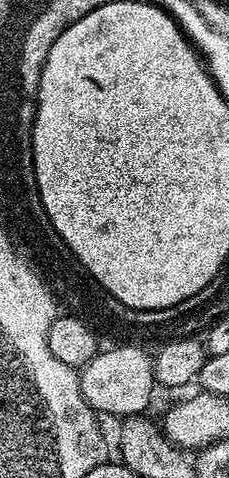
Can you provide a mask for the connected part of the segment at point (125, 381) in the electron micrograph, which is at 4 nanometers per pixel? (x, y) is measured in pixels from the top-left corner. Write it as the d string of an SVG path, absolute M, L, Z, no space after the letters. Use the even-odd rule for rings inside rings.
M136 343L121 344L118 348L98 351L97 355L80 369L81 393L94 412L116 418L140 416L146 411L149 399L153 396L153 356L145 353L144 347ZM139 347L139 348L136 348Z

